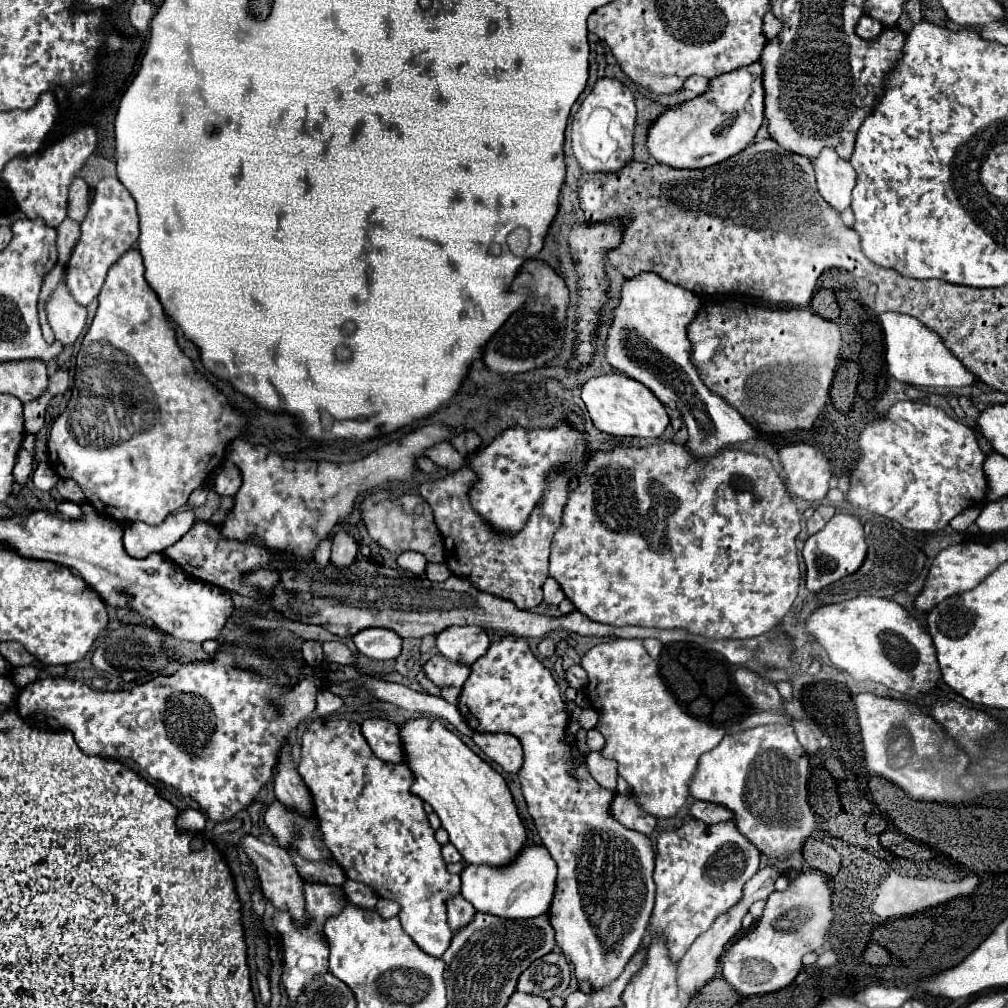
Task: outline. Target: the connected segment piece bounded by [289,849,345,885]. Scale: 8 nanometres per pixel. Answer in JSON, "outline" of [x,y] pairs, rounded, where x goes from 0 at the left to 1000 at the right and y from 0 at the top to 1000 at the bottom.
{"outline":[[[287,844],[287,848],[291,850],[295,864],[299,866],[299,870],[303,874],[309,876],[324,876],[324,878],[340,878],[342,876],[342,868],[336,862],[336,858],[330,852],[318,852],[314,856],[307,856],[301,850],[295,848],[295,844]]]}

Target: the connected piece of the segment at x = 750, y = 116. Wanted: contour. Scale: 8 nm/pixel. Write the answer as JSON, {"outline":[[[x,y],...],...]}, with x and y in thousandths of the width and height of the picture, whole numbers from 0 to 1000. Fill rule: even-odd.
{"outline":[[[755,63],[719,72],[705,78],[703,90],[688,100],[660,110],[644,128],[644,152],[658,164],[672,168],[695,168],[715,162],[735,152],[747,142],[751,128],[757,122],[757,84]]]}

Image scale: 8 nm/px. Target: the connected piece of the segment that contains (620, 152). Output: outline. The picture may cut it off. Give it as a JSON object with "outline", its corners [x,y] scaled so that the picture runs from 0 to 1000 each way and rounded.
{"outline":[[[594,78],[588,90],[576,102],[568,126],[568,152],[580,172],[608,172],[618,168],[628,156],[628,126],[630,126],[630,98],[624,86],[612,78]]]}

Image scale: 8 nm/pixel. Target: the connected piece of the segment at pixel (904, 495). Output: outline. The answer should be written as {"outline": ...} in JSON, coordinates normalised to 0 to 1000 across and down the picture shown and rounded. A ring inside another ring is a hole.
{"outline":[[[892,398],[882,406],[880,414],[858,422],[852,434],[852,443],[856,451],[844,471],[840,497],[868,511],[890,517],[900,525],[934,527],[949,509],[973,499],[973,493],[977,493],[977,473],[973,473],[977,447],[971,443],[967,430],[949,420],[936,406],[906,398]]]}

